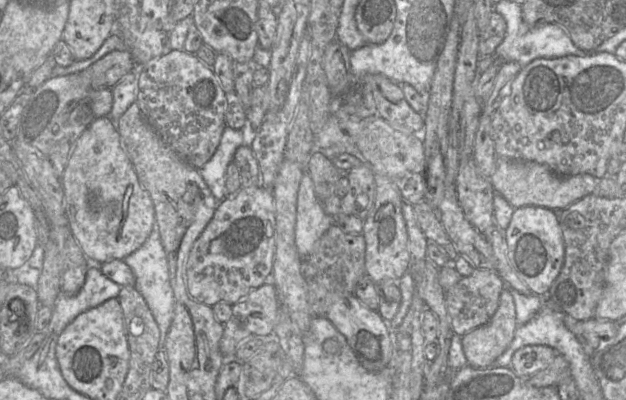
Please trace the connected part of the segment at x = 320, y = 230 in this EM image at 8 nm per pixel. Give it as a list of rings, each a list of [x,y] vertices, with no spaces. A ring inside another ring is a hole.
[[[305,172],[301,178],[295,225],[295,245],[298,253],[304,259],[314,249],[320,237],[336,223],[336,217],[325,212],[319,201],[313,181]]]

